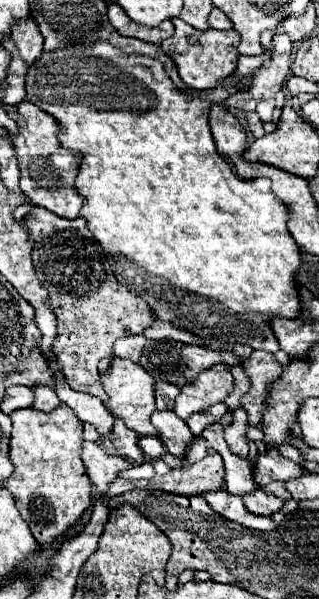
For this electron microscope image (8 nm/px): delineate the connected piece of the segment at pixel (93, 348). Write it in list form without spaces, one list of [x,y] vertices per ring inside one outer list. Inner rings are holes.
[[[34,208],[24,226],[32,234],[34,250],[32,262],[42,286],[50,292],[50,304],[58,320],[58,336],[54,340],[54,352],[60,360],[62,374],[70,388],[108,400],[98,371],[98,362],[112,356],[112,344],[116,338],[142,334],[156,316],[148,310],[148,304],[140,300],[138,294],[132,294],[126,286],[116,282],[104,252],[92,232],[88,230],[84,218],[68,220],[52,214],[44,208]]]

